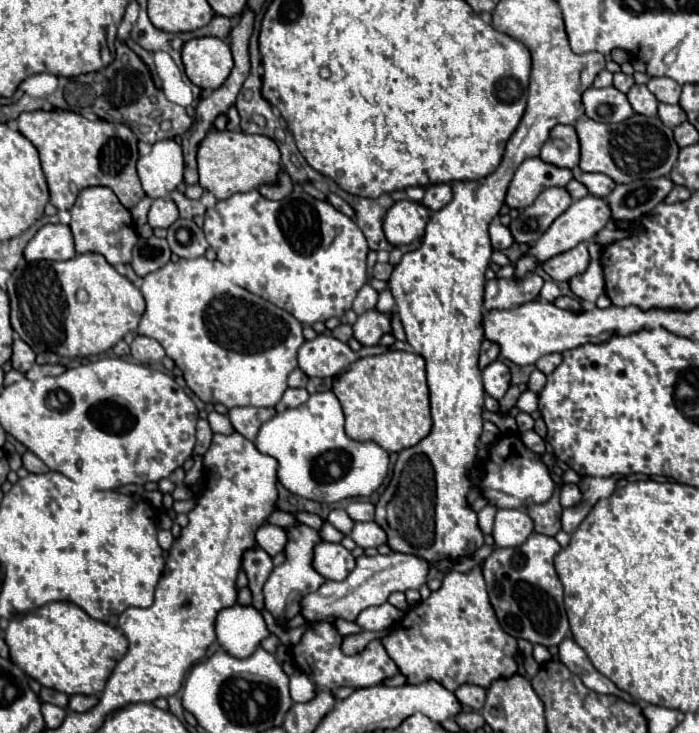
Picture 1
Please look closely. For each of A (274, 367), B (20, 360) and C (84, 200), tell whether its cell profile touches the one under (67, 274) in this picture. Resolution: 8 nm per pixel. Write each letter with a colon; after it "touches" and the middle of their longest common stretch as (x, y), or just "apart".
A: touches (144, 308)
B: touches (26, 343)
C: touches (97, 253)

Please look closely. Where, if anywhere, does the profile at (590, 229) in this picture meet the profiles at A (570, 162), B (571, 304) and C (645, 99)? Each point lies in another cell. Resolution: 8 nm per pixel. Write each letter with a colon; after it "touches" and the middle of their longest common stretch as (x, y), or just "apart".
A: apart
B: apart
C: apart

